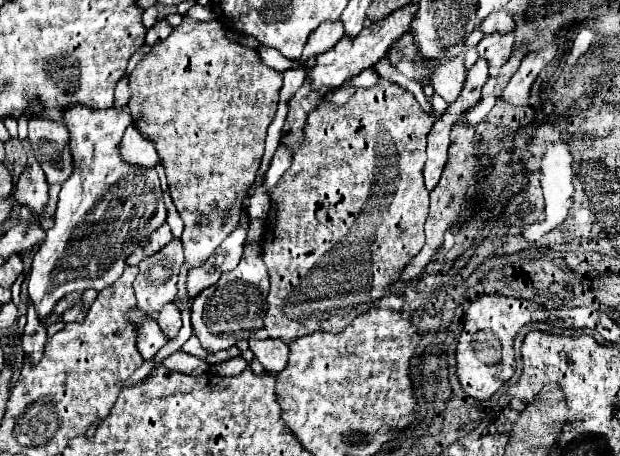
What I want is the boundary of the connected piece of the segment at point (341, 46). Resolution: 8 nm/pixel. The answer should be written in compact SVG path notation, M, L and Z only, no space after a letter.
M407 4L399 10L395 10L393 14L389 14L387 18L383 18L379 22L373 22L369 28L363 28L355 38L343 36L329 52L323 52L323 54L317 56L317 62L311 70L311 74L307 76L313 84L313 88L317 88L317 90L325 88L325 86L339 88L347 78L353 78L361 70L365 70L369 66L375 66L387 54L391 42L409 30L409 22L411 22L413 16L415 16L415 4Z

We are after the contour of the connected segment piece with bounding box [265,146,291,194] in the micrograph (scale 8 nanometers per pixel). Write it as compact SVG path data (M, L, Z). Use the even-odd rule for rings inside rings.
M279 146L273 160L271 160L271 166L269 166L267 174L265 174L265 190L267 190L267 194L273 190L273 186L279 182L281 174L285 174L285 170L289 166L291 166L291 160L287 158L287 150L283 150L283 146Z

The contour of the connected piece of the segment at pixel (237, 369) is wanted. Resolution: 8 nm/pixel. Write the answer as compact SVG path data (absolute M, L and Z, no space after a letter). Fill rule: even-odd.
M237 356L237 358L231 358L231 360L225 360L221 364L215 364L213 370L221 376L235 376L235 374L241 374L245 370L247 362L243 356Z

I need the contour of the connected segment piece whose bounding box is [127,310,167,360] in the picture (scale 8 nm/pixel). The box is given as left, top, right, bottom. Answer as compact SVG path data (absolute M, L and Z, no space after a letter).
M135 310L127 315L127 318L139 326L137 332L137 348L144 360L153 358L157 352L167 343L167 337L163 334L157 321L140 310Z

